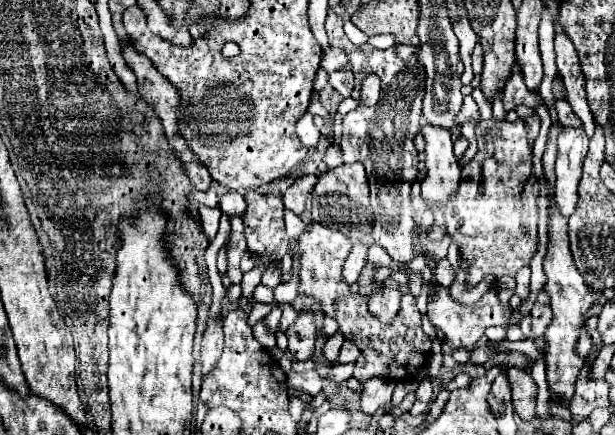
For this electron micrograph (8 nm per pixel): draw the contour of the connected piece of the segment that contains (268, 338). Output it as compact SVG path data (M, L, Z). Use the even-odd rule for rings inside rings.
M262 318L252 330L254 330L254 338L266 348L266 350L272 350L274 346L276 346L276 334L272 332L272 328L270 326L266 326L266 322L264 322L266 318Z

